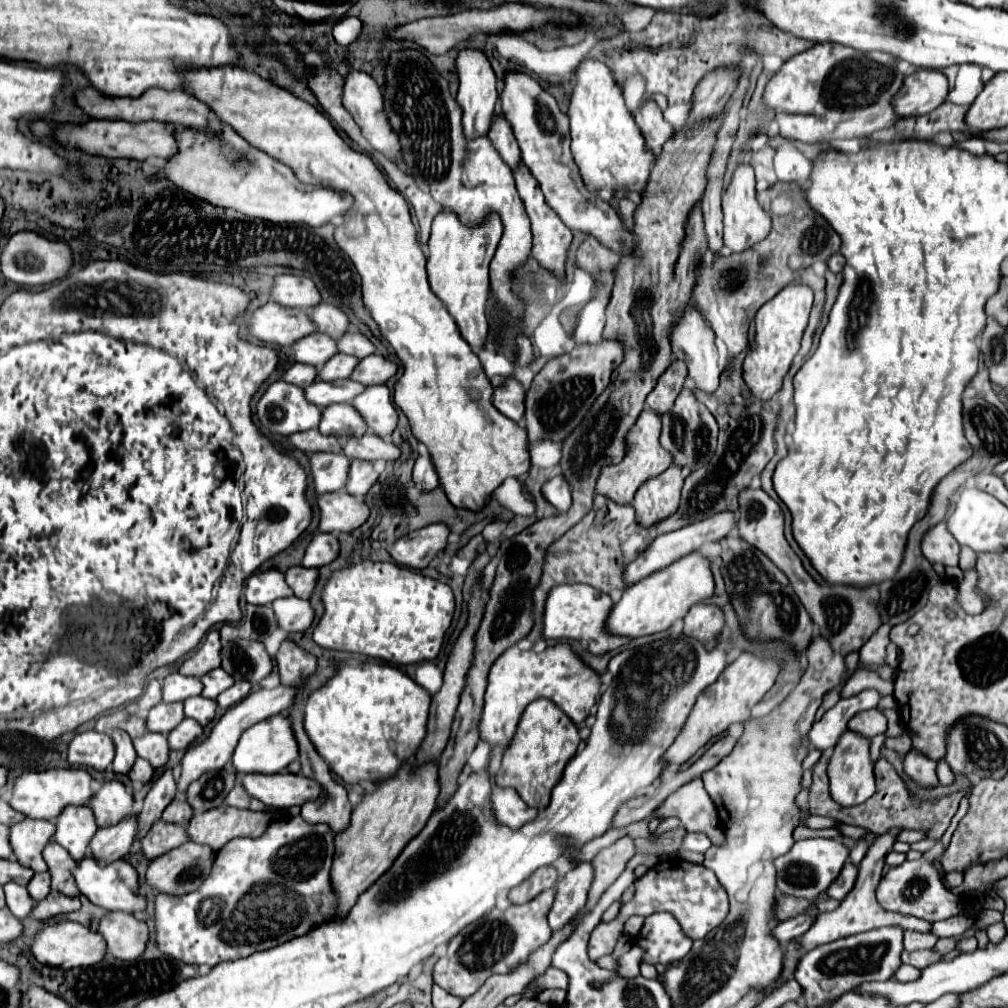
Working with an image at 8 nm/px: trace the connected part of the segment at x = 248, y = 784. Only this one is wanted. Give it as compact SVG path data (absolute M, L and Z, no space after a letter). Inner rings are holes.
M249 773L243 775L241 783L251 793L251 797L263 801L269 809L301 807L303 803L315 801L321 795L321 785L301 773Z

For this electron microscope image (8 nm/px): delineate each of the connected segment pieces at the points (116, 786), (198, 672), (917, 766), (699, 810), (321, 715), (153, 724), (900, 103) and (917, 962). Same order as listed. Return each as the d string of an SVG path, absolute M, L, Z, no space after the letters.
M107 781L91 799L99 827L111 827L129 815L137 815L133 809L133 795L119 781Z
M211 631L203 645L179 667L179 673L191 675L191 677L203 677L207 671L217 669L219 663L219 653L221 653L221 643L219 643L219 631Z
M913 749L907 753L905 761L903 761L903 769L905 769L905 775L911 777L911 781L915 781L919 787L937 787L939 781L937 781L937 763L915 753Z
M693 779L673 791L659 809L651 815L651 819L667 819L677 817L683 827L691 833L705 833L713 845L723 845L725 835L719 825L719 817L715 811L715 805L711 803L711 797L703 789L701 779Z
M343 665L325 687L307 697L305 731L331 771L345 783L377 783L393 777L405 759L417 753L427 733L429 705L429 693L391 665Z
M159 703L147 715L147 729L167 735L183 721L183 717L183 703Z
M919 69L905 79L905 85L893 97L893 107L901 117L927 115L947 99L947 93L949 83L943 73Z
M923 949L923 951L913 951L913 953L903 951L901 959L903 959L903 963L909 963L909 965L919 967L919 969L925 969L925 967L929 967L931 963L941 961L941 955L937 955L933 949Z

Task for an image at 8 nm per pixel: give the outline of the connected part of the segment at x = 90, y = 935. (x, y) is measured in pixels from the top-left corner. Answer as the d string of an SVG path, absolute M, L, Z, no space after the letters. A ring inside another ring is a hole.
M61 921L61 923L51 923L43 931L39 931L33 937L31 951L39 959L39 963L45 963L45 965L57 967L57 969L73 969L73 967L89 967L89 965L99 963L105 957L107 943L101 935L97 935L95 931L91 931L79 923Z

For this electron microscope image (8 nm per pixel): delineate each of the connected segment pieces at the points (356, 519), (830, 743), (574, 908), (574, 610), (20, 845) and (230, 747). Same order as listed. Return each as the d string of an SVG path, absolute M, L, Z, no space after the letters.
M347 491L321 495L319 509L321 509L319 531L325 533L349 533L359 529L369 519L367 503L357 501Z
M873 689L869 691L861 691L853 697L847 699L839 699L835 707L831 707L819 721L813 723L811 731L809 731L809 743L817 749L833 749L835 743L839 741L839 737L845 733L847 729L847 721L865 709L873 709L877 707L881 695Z
M581 863L571 869L563 879L559 879L555 889L555 903L549 911L549 927L557 931L569 923L579 909L587 903L587 891L593 879L591 863Z
M559 585L555 587L545 605L545 639L577 639L595 655L603 655L607 651L619 649L627 643L627 637L607 633L607 617L613 609L613 601L609 595L589 587L589 585Z
M25 819L23 823L11 825L11 847L17 857L17 861L35 873L47 871L47 865L41 857L45 845L55 835L55 823L53 821L39 821L39 819Z
M279 685L275 689L257 689L253 693L249 693L243 701L239 701L237 705L233 705L231 709L227 709L227 713L219 719L219 723L213 727L211 735L205 737L205 739L199 739L197 743L193 743L183 761L181 761L181 775L179 775L179 781L177 781L177 787L181 791L185 791L189 787L189 783L193 783L195 779L199 779L199 775L203 775L205 771L209 769L223 769L223 765L231 759L233 751L235 751L235 745L241 737L241 733L245 729L249 729L251 725L267 719L267 717L273 717L285 709L289 709L293 703L295 703L295 695L297 695L297 687L287 687L287 685Z

